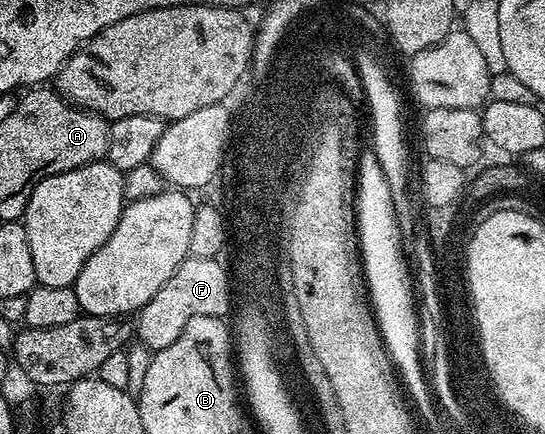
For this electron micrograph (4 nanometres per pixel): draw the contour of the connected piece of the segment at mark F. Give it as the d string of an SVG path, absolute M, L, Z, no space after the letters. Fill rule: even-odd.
M196 256L183 260L181 266L177 266L177 270L169 278L169 282L165 282L165 286L161 286L161 290L157 290L153 298L149 298L146 306L139 309L137 313L138 343L144 344L146 348L158 350L169 346L169 342L177 339L177 334L185 330L185 322L189 322L189 318L226 317L231 304L233 308L233 292L231 296L232 285L229 283L228 269L224 265L222 268L219 263L218 259L210 260Z

